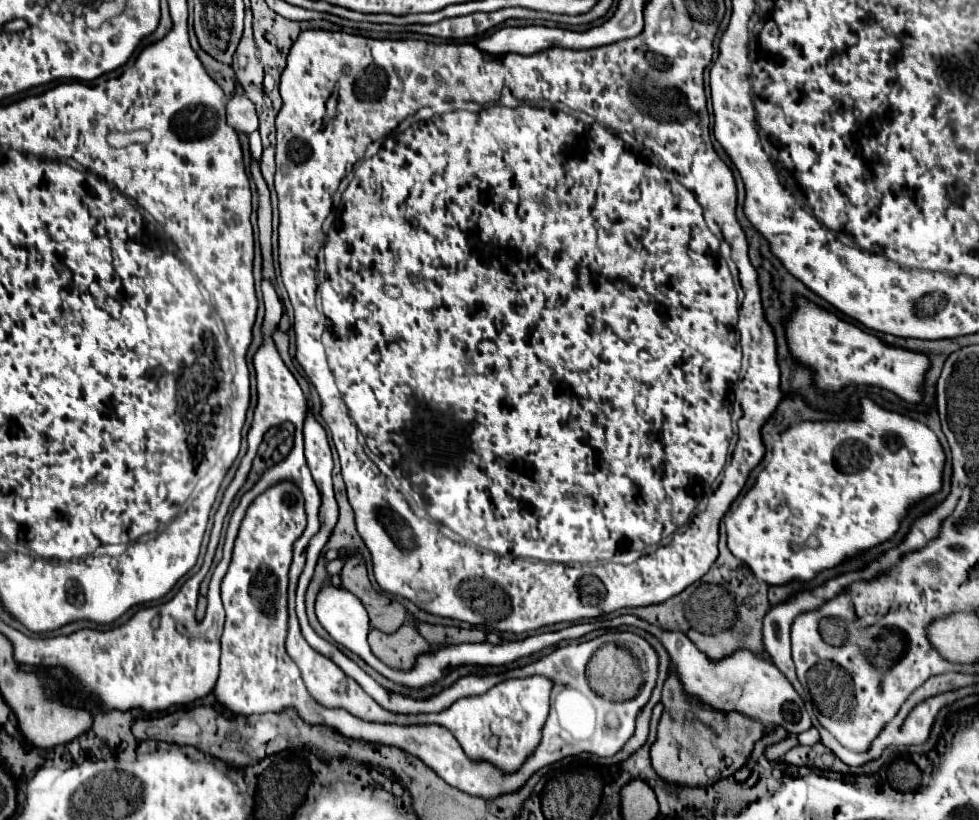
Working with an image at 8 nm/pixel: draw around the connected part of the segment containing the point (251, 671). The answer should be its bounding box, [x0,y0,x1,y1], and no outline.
[213,481,343,733]

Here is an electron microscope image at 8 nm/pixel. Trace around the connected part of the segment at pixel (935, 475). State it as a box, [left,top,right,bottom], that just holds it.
[722,399,945,585]

